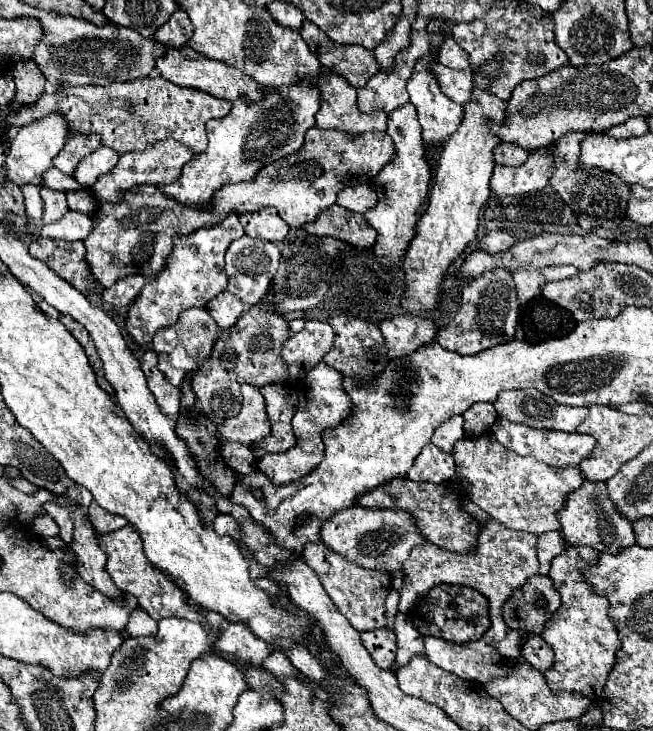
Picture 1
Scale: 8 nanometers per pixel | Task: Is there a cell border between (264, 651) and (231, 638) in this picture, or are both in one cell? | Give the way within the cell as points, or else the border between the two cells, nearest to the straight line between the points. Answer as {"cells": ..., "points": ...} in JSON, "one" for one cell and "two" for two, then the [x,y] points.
{"cells":"one","points":[[250,653]]}

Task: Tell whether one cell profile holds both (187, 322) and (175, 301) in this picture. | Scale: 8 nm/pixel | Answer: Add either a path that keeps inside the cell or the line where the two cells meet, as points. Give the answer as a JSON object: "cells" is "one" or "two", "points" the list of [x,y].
{"cells":"two","points":[[152,342],[155,332],[174,324],[181,312],[189,310],[189,308],[206,308]]}

